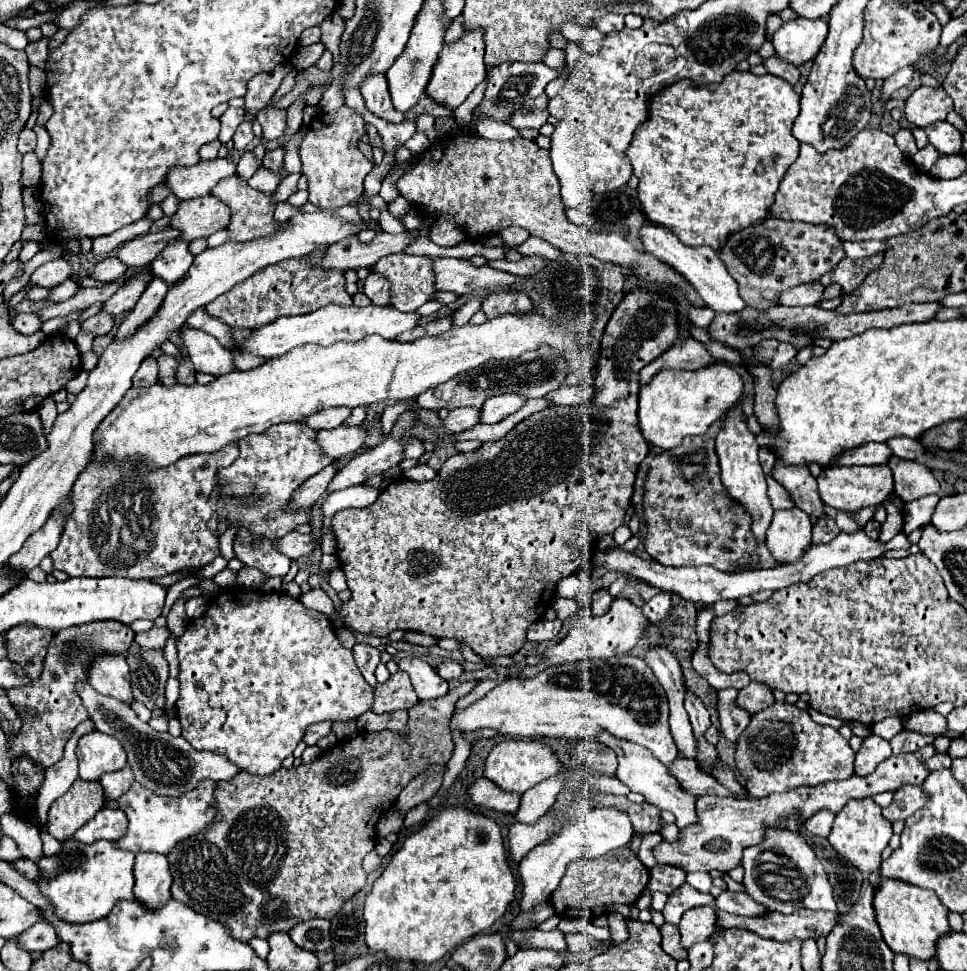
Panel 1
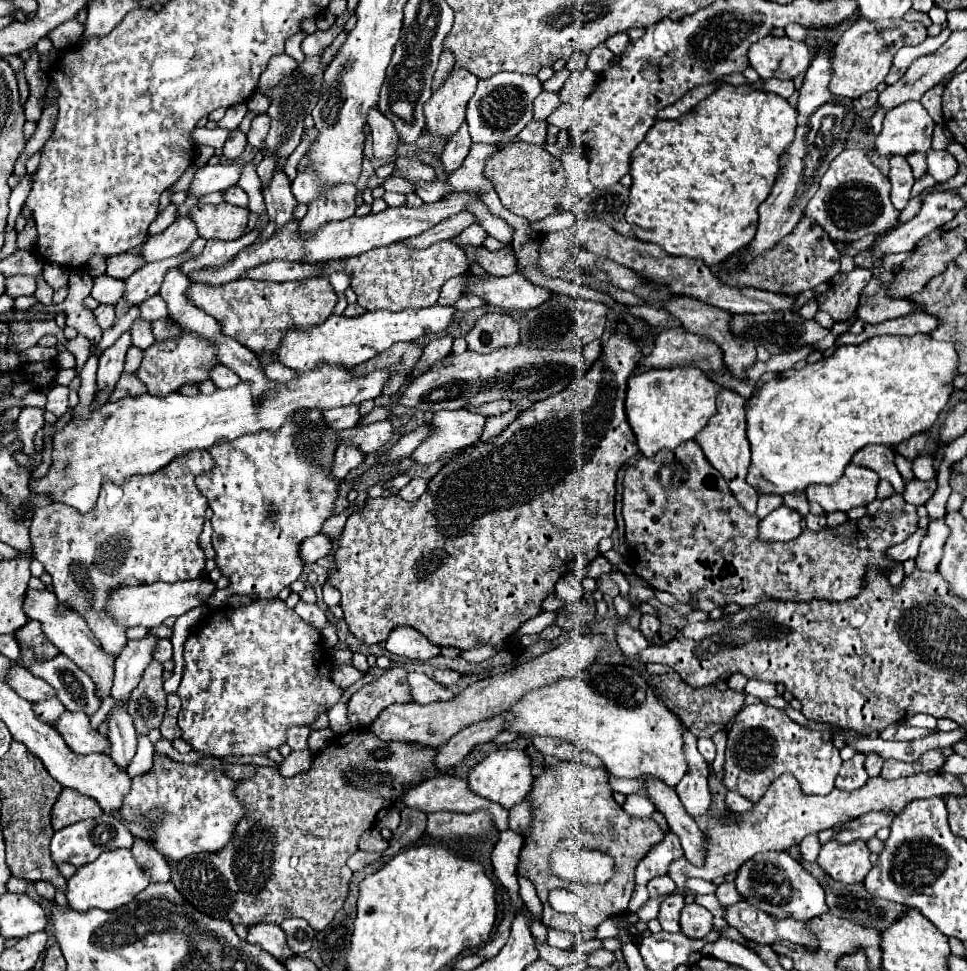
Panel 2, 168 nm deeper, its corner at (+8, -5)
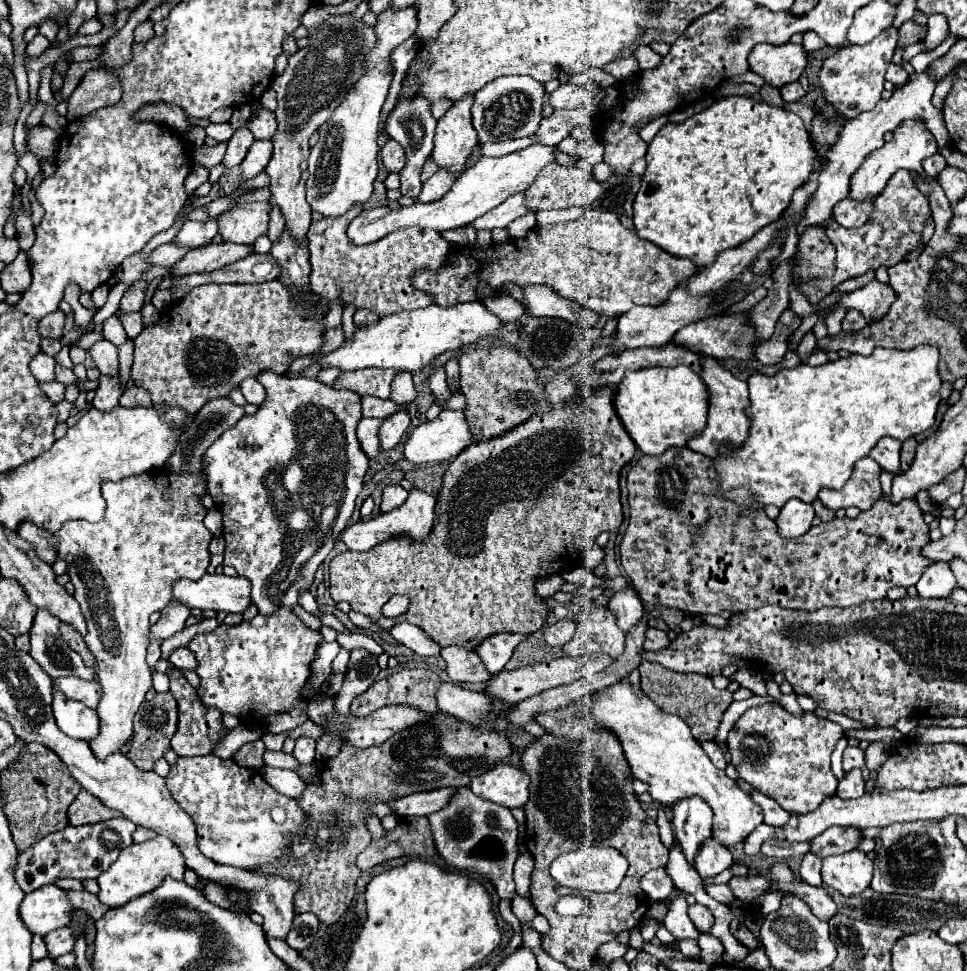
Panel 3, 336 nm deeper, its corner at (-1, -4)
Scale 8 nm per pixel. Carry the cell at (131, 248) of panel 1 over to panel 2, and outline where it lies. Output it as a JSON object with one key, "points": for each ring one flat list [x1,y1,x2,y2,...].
{"points":[[189,215,177,217,177,221,169,225,163,233,153,235,143,243,141,257,145,257,145,261,161,261,161,259,181,255,191,247,191,243,197,237,199,233,191,217]]}

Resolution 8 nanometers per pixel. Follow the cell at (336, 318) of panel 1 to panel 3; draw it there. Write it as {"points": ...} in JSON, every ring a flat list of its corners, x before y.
{"points":[[462,302,450,308,432,304,418,310,384,316,372,324,356,326,352,338,346,338,340,348,316,356,316,364,320,368,338,368,342,372,360,368,400,368,406,372,416,372,422,366,434,364,434,358,446,350,456,350,478,342,480,338,494,336,500,326,502,322,490,314,482,302]]}

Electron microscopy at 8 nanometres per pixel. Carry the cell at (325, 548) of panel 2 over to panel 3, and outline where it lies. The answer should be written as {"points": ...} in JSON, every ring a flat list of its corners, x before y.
{"points":[[414,488,414,490,410,490,408,500,400,508,396,508,396,510,392,510,388,514,378,514,378,516,366,520,366,522,356,522,356,524,348,526,344,532,340,532,338,540,344,542,348,550,366,552,366,550,374,548,376,544,380,544,382,540,388,540,388,538,400,536,400,534,410,536,414,540,426,538,428,532,430,532,430,528,432,528,432,520,434,520,434,504,436,504,436,498,432,494]]}

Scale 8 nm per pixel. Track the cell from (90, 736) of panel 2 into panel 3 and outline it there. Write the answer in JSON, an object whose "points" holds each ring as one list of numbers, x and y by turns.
{"points":[[54,690,52,708,54,708,54,718,58,728,70,738,90,742,94,736,98,736,100,718,96,710,86,708,82,702,66,700,58,690]]}

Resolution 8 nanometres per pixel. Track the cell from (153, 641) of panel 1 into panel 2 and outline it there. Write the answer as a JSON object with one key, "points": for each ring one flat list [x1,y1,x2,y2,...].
{"points":[[159,639,159,641,157,641,157,649,155,649,155,653,153,653,153,659,165,663,165,661,169,661,171,657,173,657,173,645,171,645,171,641,169,641,169,639]]}

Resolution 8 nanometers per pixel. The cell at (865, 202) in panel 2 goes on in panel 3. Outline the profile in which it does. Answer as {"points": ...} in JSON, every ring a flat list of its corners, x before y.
{"points":[[846,196,840,200,832,210,832,220,842,224,844,228,858,228,860,224,866,224,874,212,874,198,870,200,852,200]]}

